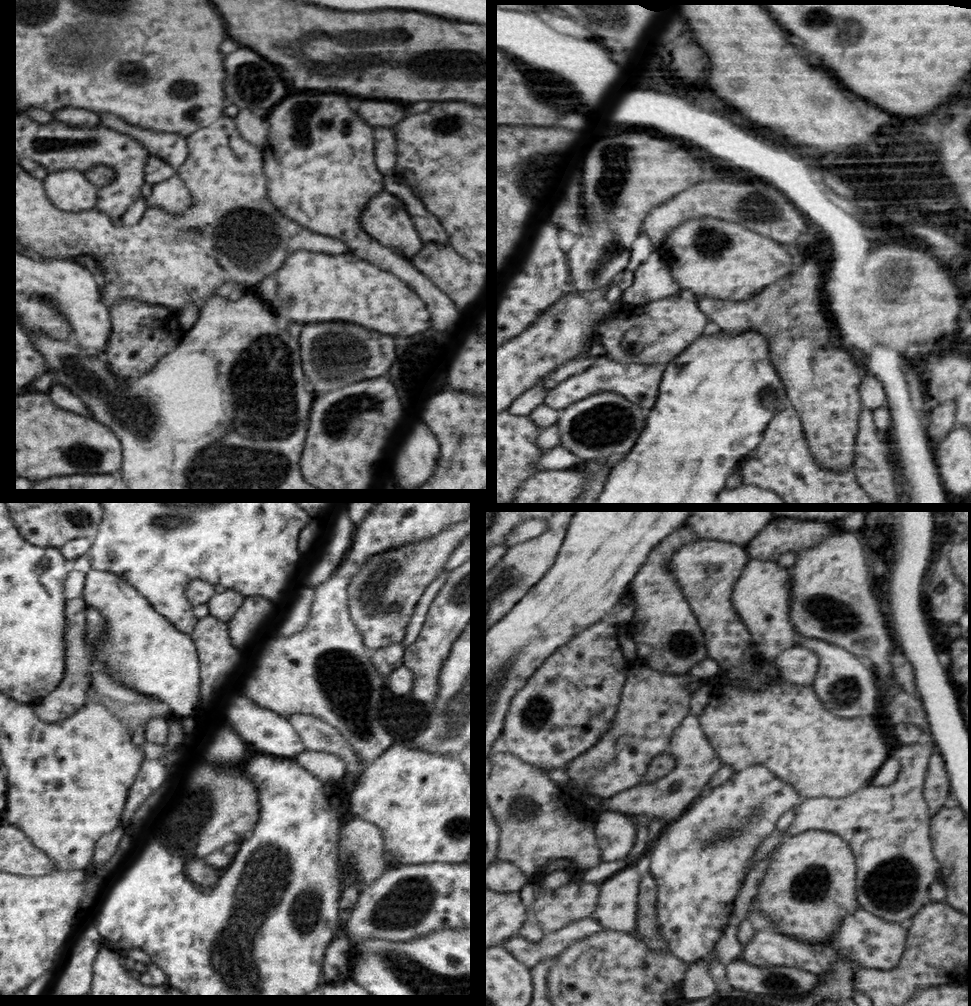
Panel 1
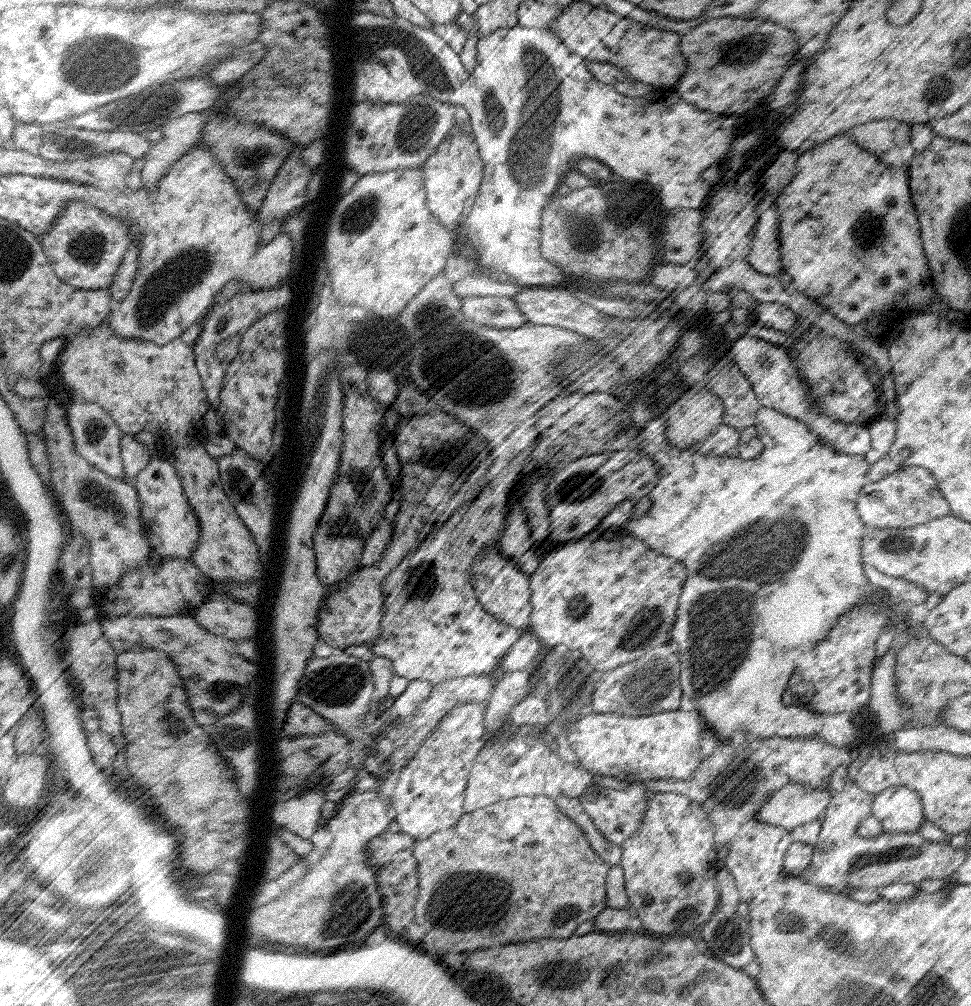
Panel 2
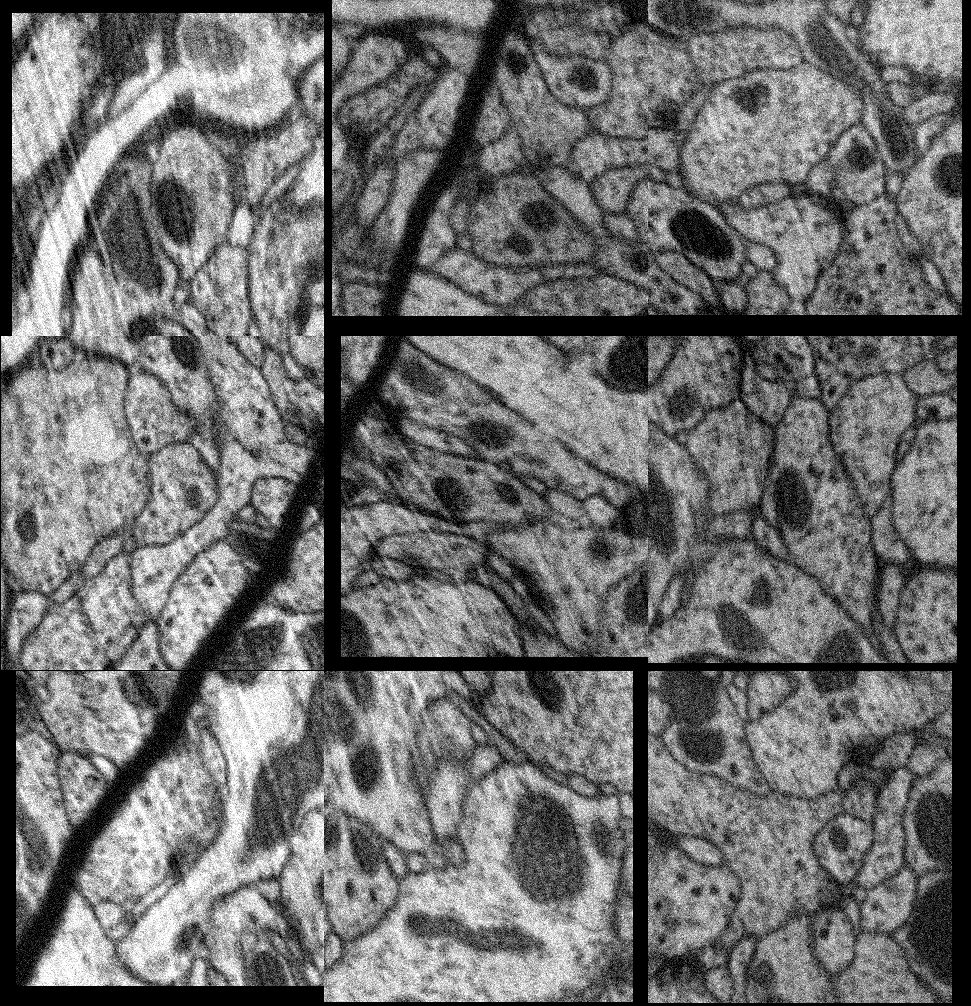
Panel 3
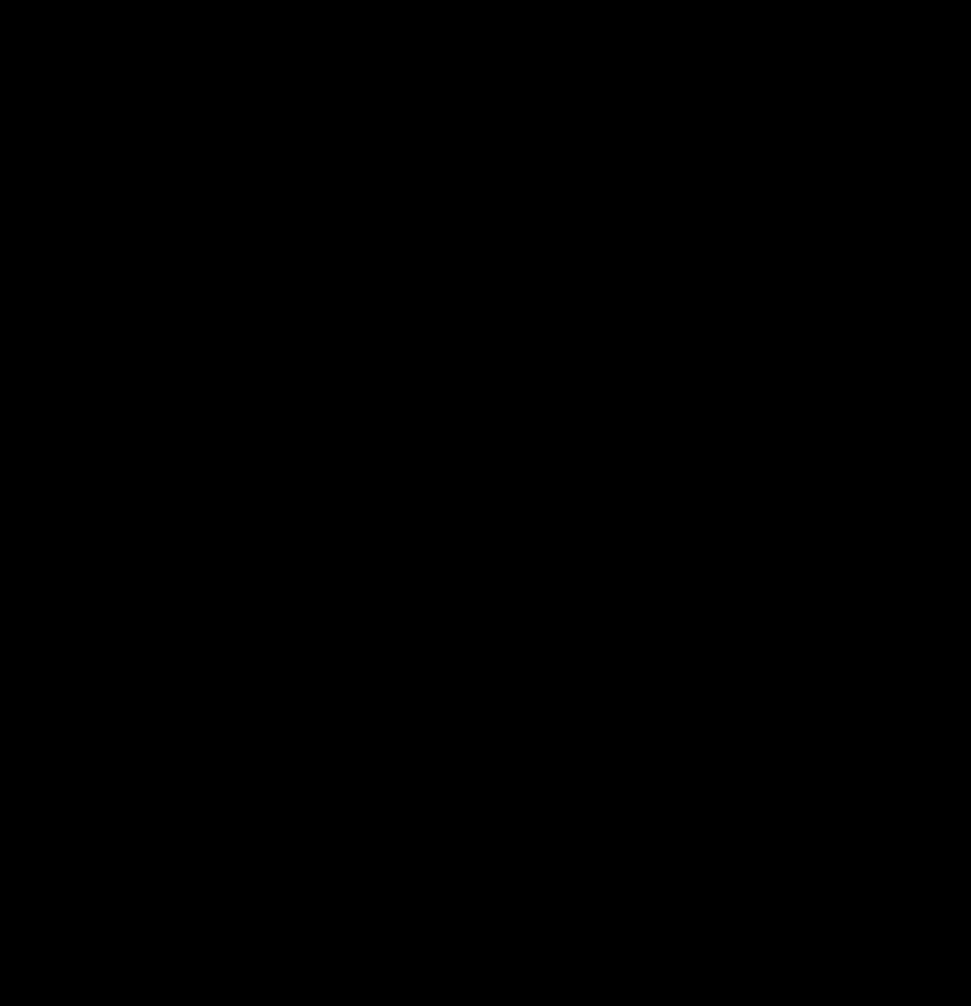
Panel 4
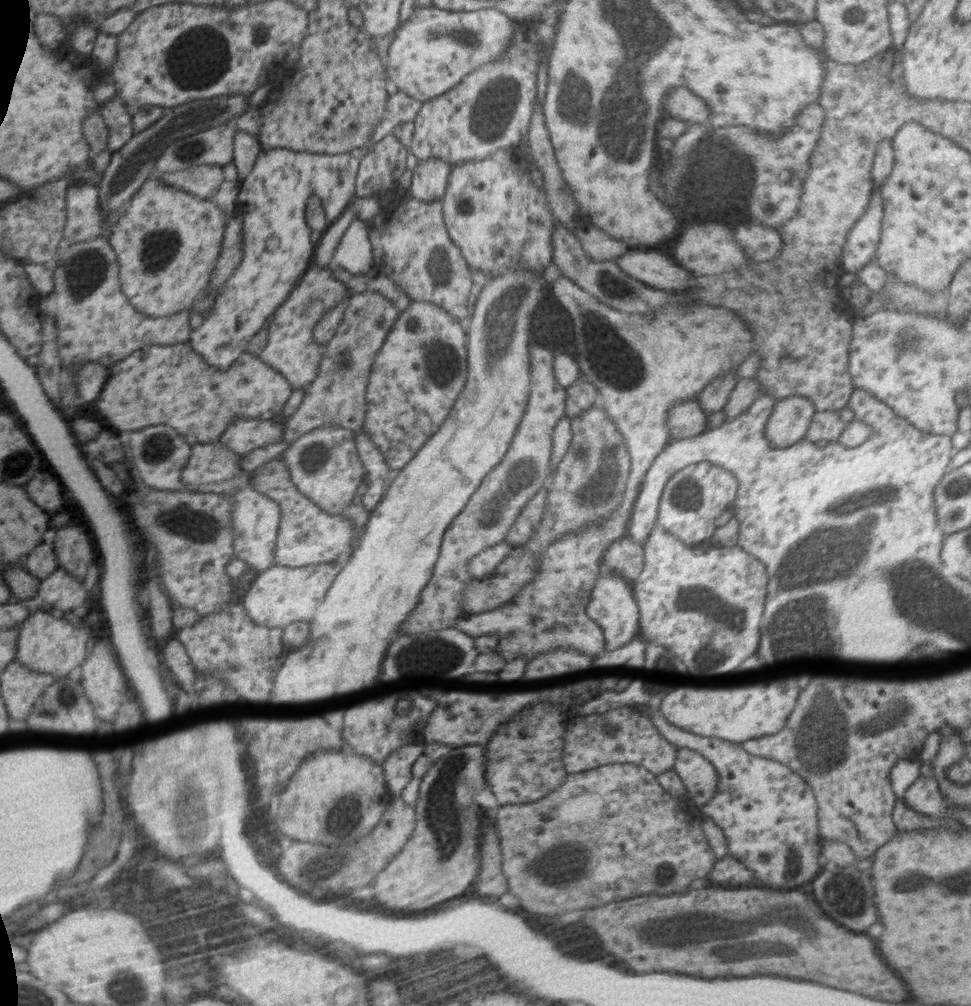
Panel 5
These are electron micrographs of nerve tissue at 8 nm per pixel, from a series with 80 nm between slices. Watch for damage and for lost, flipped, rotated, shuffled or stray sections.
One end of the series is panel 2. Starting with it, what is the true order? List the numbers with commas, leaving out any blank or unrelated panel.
2, 1, 5, 3

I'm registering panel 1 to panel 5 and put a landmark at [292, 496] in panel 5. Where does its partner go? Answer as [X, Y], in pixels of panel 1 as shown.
[712, 613]

